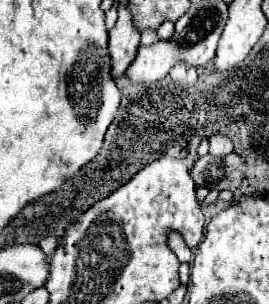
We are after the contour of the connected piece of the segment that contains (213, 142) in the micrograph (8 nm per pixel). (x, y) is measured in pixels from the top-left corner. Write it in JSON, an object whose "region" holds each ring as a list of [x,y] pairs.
{"region":[[[212,135],[210,137],[210,153],[214,153],[216,157],[224,157],[228,153],[232,153],[234,145],[226,135]]]}

